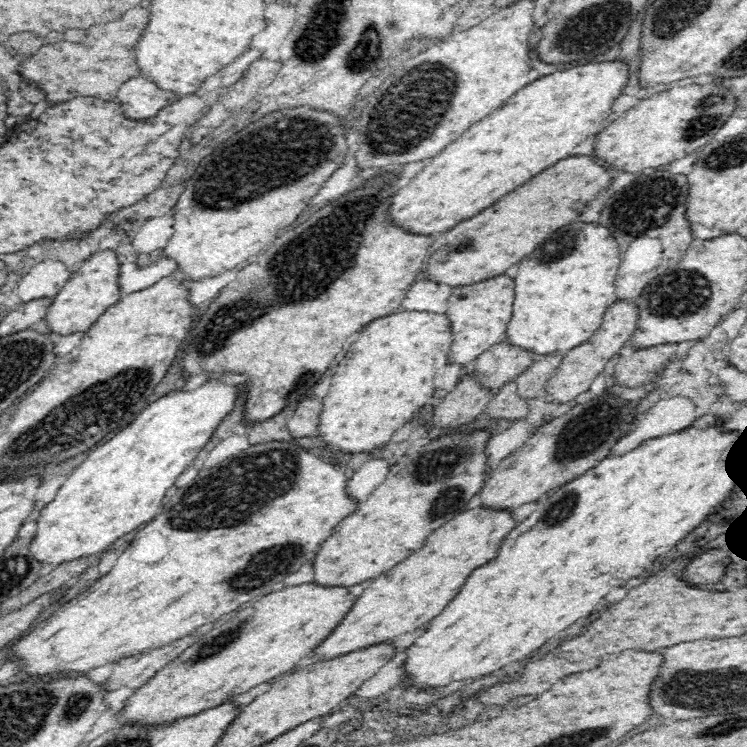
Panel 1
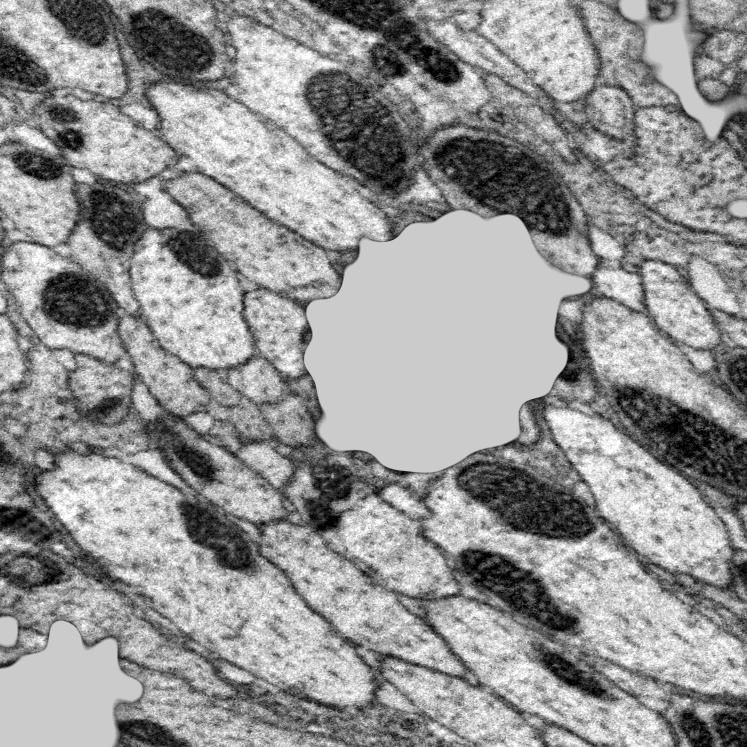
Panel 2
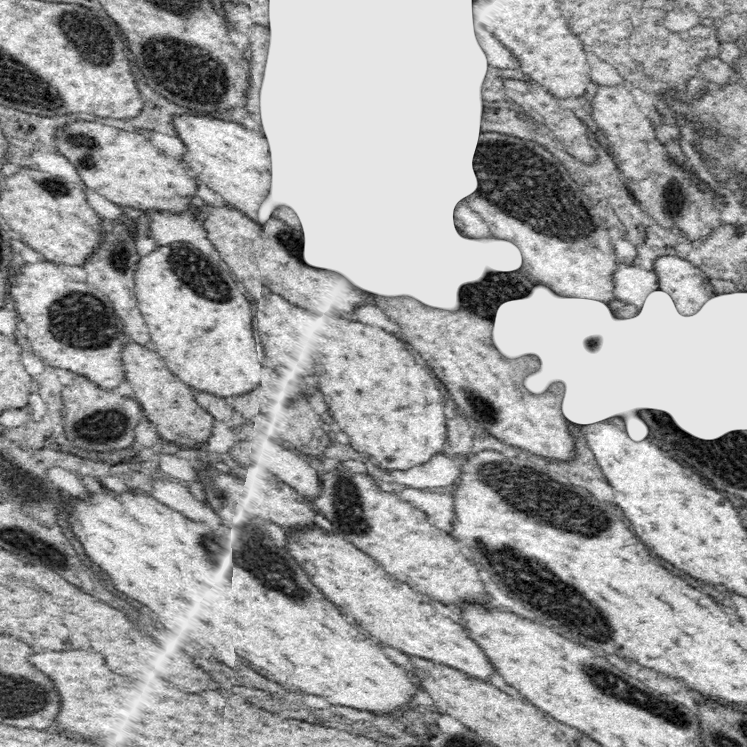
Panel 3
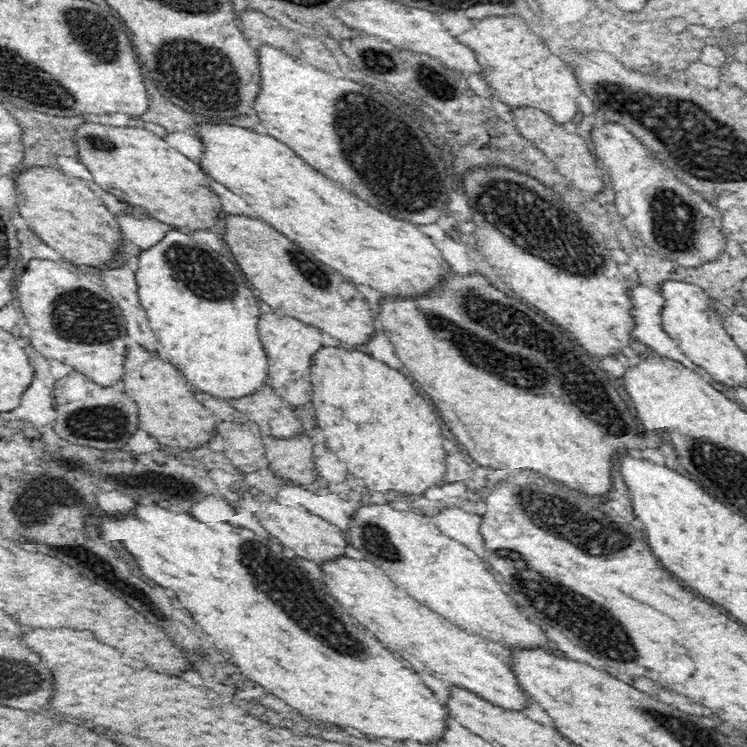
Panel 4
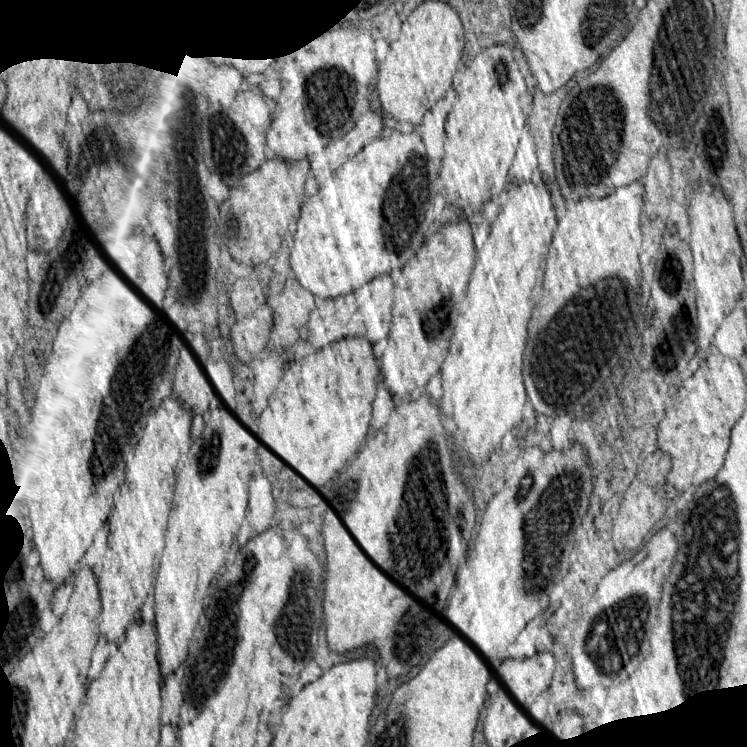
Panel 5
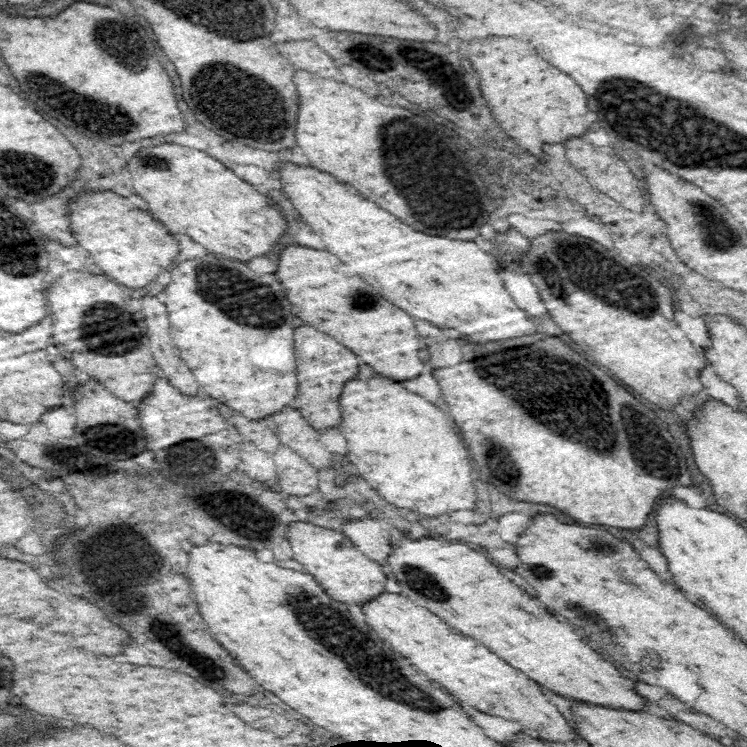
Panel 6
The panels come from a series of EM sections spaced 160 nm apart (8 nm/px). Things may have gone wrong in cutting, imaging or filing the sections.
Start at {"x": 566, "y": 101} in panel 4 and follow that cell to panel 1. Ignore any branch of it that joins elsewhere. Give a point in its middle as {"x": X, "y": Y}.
{"x": 202, "y": 17}

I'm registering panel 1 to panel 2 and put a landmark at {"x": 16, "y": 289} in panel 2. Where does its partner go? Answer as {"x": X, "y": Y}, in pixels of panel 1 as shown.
{"x": 730, "y": 289}

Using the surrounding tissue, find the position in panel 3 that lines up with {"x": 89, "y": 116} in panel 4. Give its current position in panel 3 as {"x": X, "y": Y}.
{"x": 96, "y": 127}

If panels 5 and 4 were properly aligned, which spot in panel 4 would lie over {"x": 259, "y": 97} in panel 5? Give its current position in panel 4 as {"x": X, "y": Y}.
{"x": 67, "y": 388}

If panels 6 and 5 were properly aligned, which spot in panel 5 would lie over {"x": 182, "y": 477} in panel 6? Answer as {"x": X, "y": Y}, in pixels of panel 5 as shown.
{"x": 205, "y": 231}

